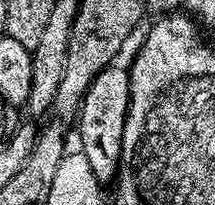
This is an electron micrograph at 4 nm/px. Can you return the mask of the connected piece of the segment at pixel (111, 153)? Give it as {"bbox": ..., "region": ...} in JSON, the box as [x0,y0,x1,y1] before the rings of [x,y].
{"bbox":[77,62,130,183],"region":[[[120,62],[106,66],[93,78],[88,92],[82,98],[78,113],[77,133],[81,138],[81,150],[91,164],[98,183],[112,183],[121,165],[122,136],[125,132],[126,116],[129,109],[130,80],[128,67]]]}

